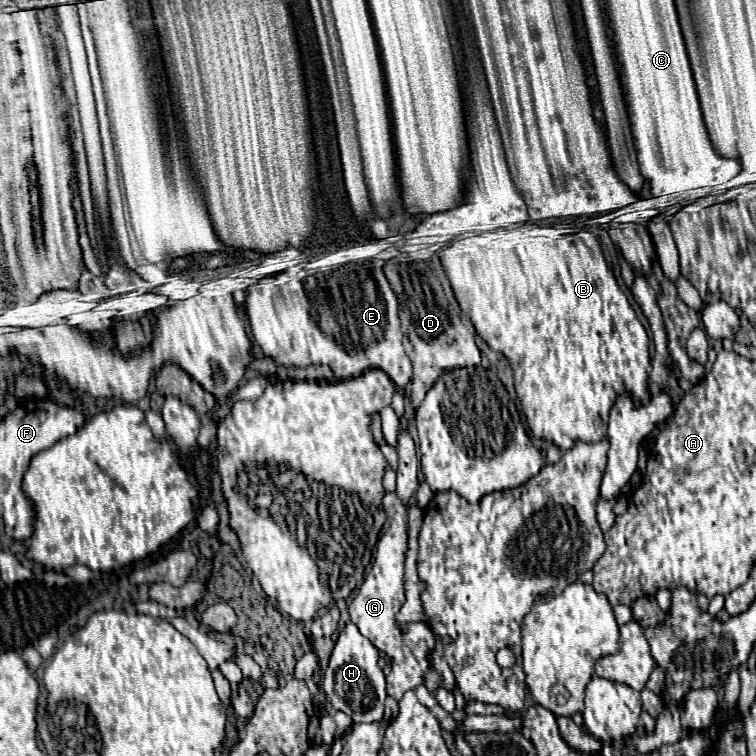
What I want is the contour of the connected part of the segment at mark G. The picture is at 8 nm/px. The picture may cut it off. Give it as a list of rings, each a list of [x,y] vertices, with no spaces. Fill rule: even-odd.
[[[385,493],[383,509],[391,517],[389,531],[381,535],[377,543],[377,555],[373,559],[371,571],[365,577],[365,583],[349,603],[349,617],[357,625],[363,637],[367,637],[379,651],[391,659],[391,671],[387,675],[387,695],[395,701],[407,691],[415,691],[419,685],[425,685],[425,673],[431,665],[429,655],[433,651],[433,633],[425,623],[405,623],[401,629],[395,615],[405,603],[405,553],[407,553],[407,505],[393,493]]]

